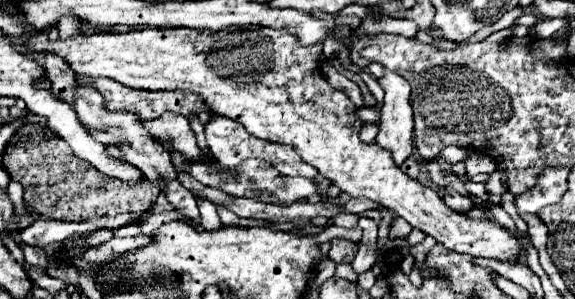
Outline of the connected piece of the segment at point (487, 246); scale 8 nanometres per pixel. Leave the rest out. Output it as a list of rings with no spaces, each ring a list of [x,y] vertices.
[[[175,29],[73,35],[67,41],[49,41],[47,33],[39,33],[25,47],[27,51],[61,57],[77,75],[109,77],[133,89],[191,91],[203,95],[209,109],[217,115],[239,121],[259,139],[291,145],[305,163],[317,167],[341,191],[351,197],[367,197],[381,203],[411,227],[435,237],[447,249],[507,263],[519,261],[523,249],[517,233],[489,219],[471,219],[455,213],[437,191],[407,177],[391,161],[387,149],[375,143],[367,145],[359,139],[363,125],[355,117],[355,105],[343,91],[333,89],[319,71],[317,57],[321,55],[321,45],[301,47],[285,29],[263,29],[263,35],[265,39],[255,45],[197,55],[179,55],[179,31]]]

